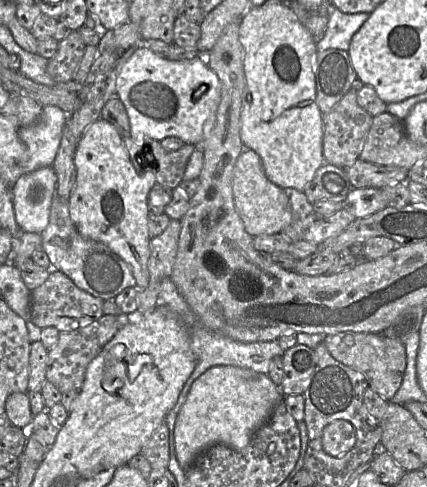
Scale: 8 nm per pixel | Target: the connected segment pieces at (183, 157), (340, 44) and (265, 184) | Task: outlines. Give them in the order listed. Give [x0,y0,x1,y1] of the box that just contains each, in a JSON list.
[[122,137,196,189],[316,5,369,51],[233,150,292,237]]

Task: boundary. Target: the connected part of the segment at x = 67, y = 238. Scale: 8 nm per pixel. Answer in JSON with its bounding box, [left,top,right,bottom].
[40,192,136,300]

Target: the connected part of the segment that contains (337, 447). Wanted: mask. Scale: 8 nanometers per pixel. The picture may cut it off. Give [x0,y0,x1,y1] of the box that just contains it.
[322,419,356,457]

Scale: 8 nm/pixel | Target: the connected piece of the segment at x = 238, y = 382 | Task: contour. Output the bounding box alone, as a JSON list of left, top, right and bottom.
[174,365,284,470]

